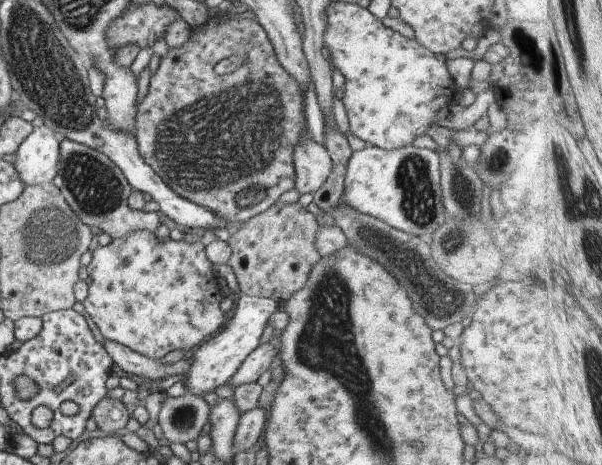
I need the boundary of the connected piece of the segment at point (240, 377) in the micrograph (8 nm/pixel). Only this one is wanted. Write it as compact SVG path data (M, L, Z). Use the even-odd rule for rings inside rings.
M264 343L259 345L257 349L254 349L242 364L238 367L238 370L234 373L234 376L228 379L228 383L235 388L241 383L256 382L258 377L269 369L269 366L274 359L275 355L278 355L279 351L276 351L276 347L270 345L270 343Z

